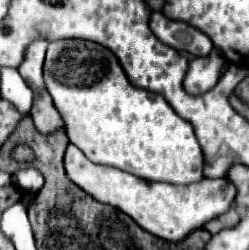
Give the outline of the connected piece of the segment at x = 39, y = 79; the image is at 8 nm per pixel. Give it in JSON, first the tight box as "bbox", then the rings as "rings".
{"bbox":[19,41,47,95],"rings":[[[45,41],[31,43],[31,47],[25,53],[25,63],[19,67],[21,77],[25,79],[27,87],[35,95],[41,95],[43,91],[47,91],[45,81],[43,81],[43,59],[45,59],[45,51],[47,51],[47,43]]]}

